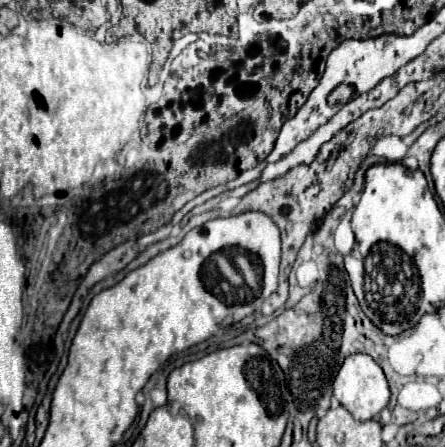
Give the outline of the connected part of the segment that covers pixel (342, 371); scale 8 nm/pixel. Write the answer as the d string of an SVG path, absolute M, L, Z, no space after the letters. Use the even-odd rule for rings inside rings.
M353 354L345 358L343 366L337 372L337 378L333 382L333 396L353 414L355 420L371 420L389 404L391 392L381 366L367 354Z

